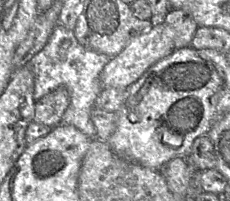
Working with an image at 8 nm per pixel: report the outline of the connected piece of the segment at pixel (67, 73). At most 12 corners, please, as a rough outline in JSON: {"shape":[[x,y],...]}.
{"shape":[[57,24],[28,63],[35,102],[65,87],[61,125],[91,139],[91,111],[112,58]]}

